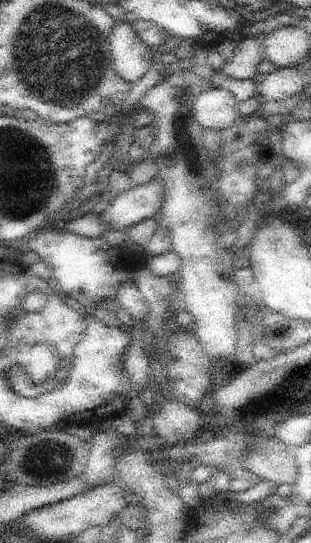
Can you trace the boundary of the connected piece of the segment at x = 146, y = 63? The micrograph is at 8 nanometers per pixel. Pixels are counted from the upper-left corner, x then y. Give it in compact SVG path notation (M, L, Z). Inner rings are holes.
M116 23L110 33L110 53L116 75L120 75L126 83L136 85L138 79L150 69L154 49L146 47L130 29L130 23Z

